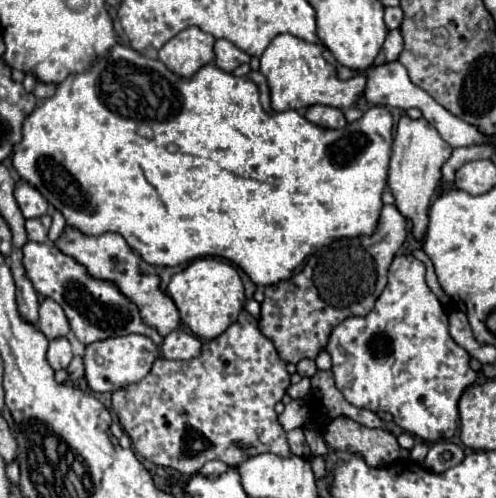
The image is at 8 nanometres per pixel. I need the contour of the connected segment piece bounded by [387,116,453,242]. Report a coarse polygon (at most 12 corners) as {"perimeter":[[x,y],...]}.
{"perimeter":[[403,116],[387,186],[423,242],[453,148]]}

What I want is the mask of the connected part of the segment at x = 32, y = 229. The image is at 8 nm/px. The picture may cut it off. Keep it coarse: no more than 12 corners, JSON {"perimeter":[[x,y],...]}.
{"perimeter":[[51,216],[25,222],[31,242],[47,242]]}

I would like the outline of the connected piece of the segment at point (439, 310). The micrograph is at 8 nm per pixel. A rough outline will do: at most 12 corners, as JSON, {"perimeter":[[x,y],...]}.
{"perimeter":[[415,256],[333,330],[335,384],[427,442],[453,438],[471,356]]}

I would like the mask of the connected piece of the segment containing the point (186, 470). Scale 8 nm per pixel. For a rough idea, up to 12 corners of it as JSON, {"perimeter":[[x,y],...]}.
{"perimeter":[[241,312],[113,392],[133,450],[183,476],[289,456],[289,372]]}

